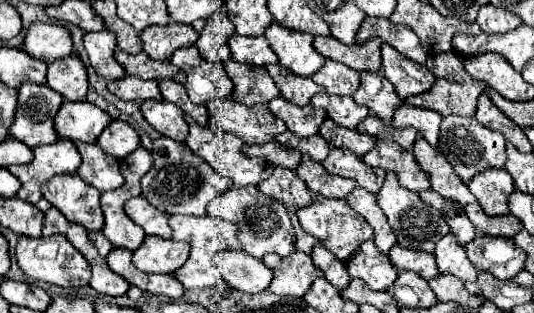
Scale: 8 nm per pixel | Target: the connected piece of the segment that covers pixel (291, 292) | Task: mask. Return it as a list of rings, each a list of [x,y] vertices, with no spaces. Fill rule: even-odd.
[[[298,250],[286,258],[266,254],[262,262],[274,272],[272,292],[278,296],[304,296],[310,290],[312,282],[324,276],[322,270],[314,266],[312,258]]]

